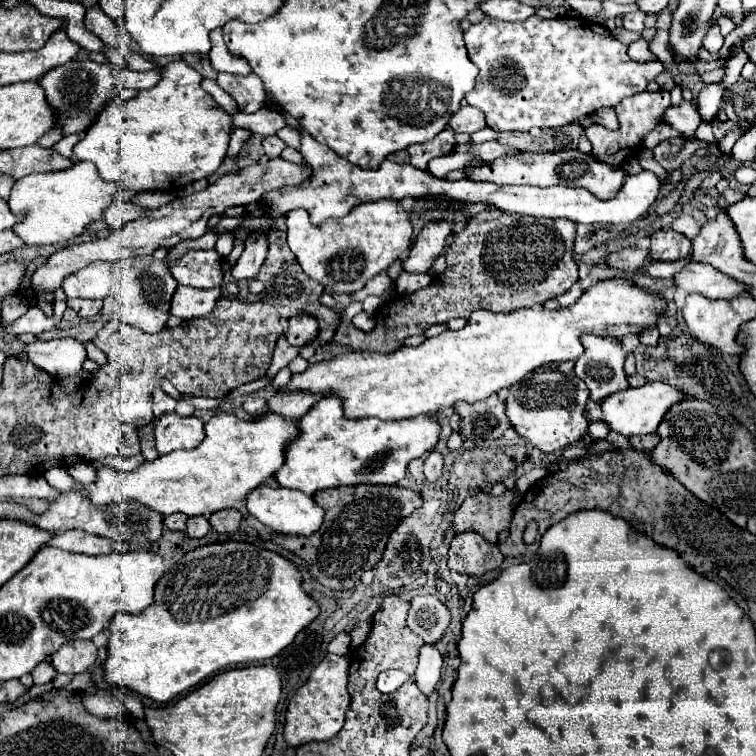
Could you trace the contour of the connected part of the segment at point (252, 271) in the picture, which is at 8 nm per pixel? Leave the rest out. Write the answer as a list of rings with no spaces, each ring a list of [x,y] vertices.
[[[260,234],[248,236],[246,242],[244,242],[242,256],[238,258],[238,262],[230,270],[232,278],[234,280],[252,280],[252,278],[256,278],[260,266],[266,260],[266,252],[268,252],[266,236],[260,236]]]

